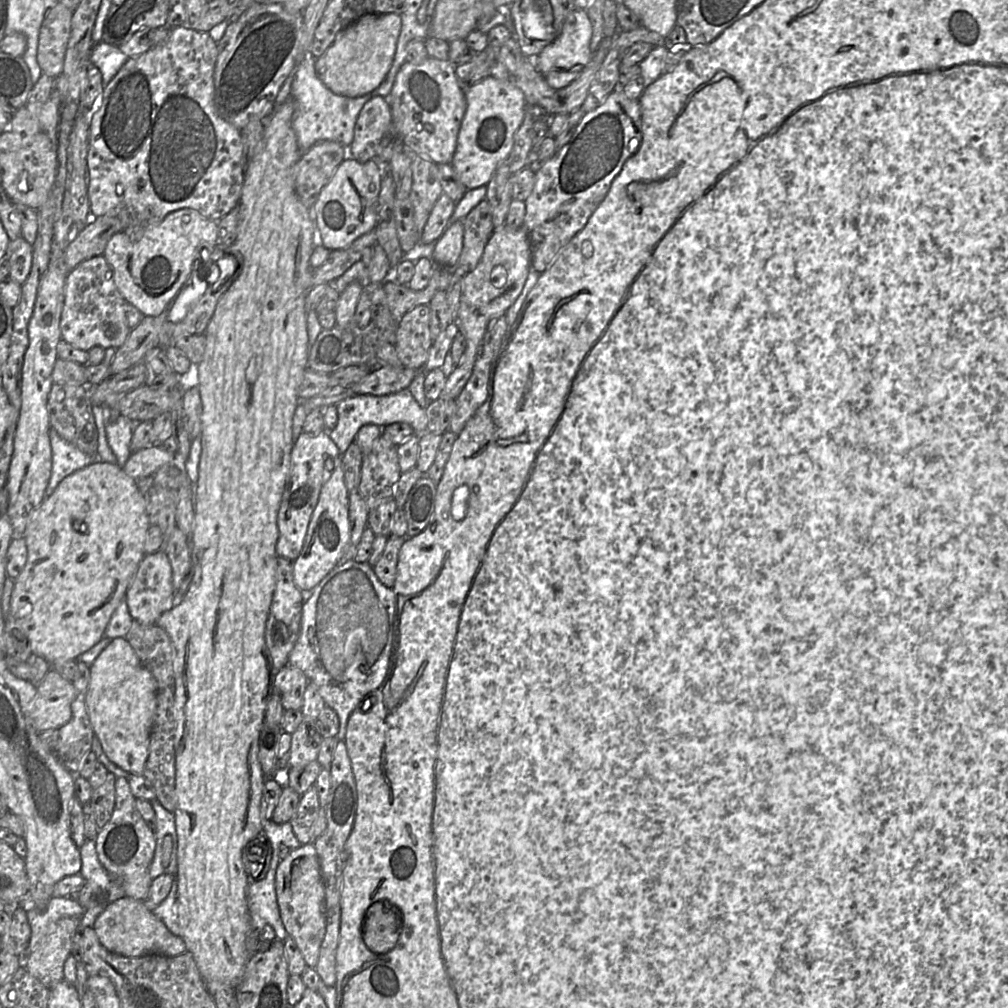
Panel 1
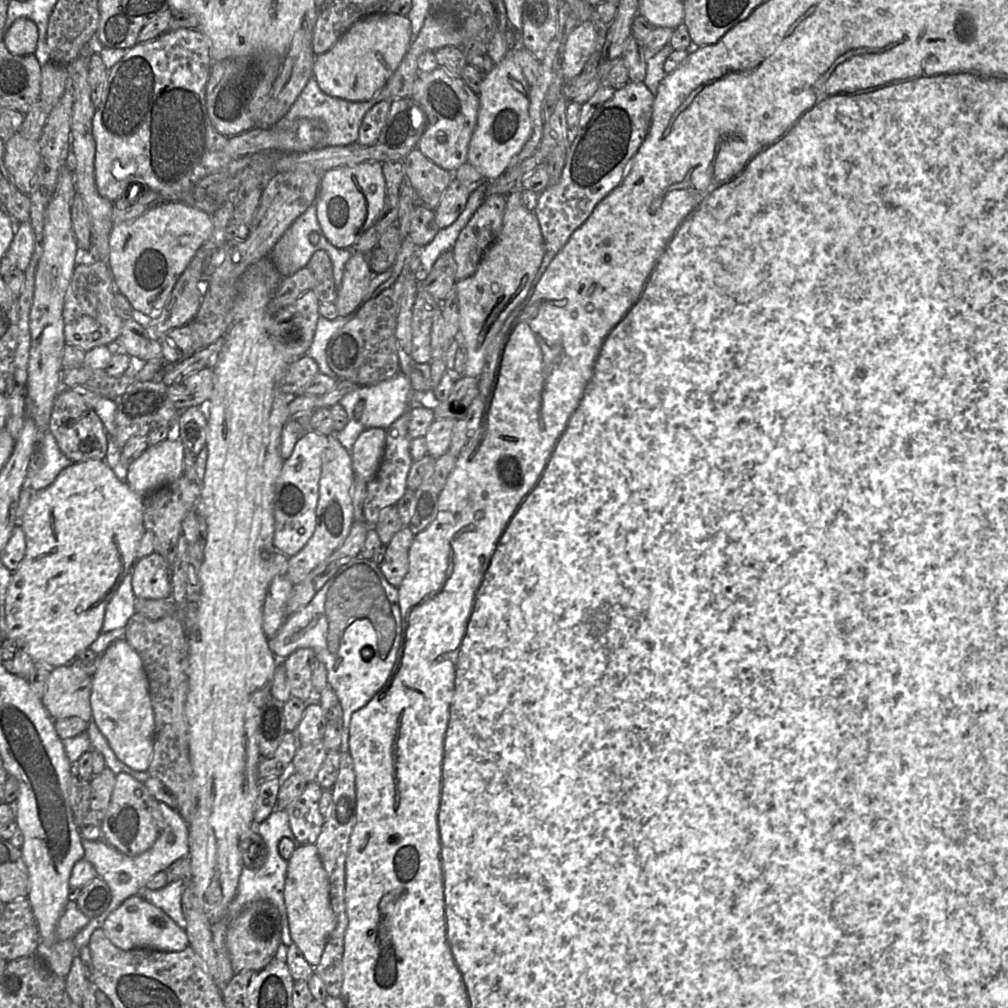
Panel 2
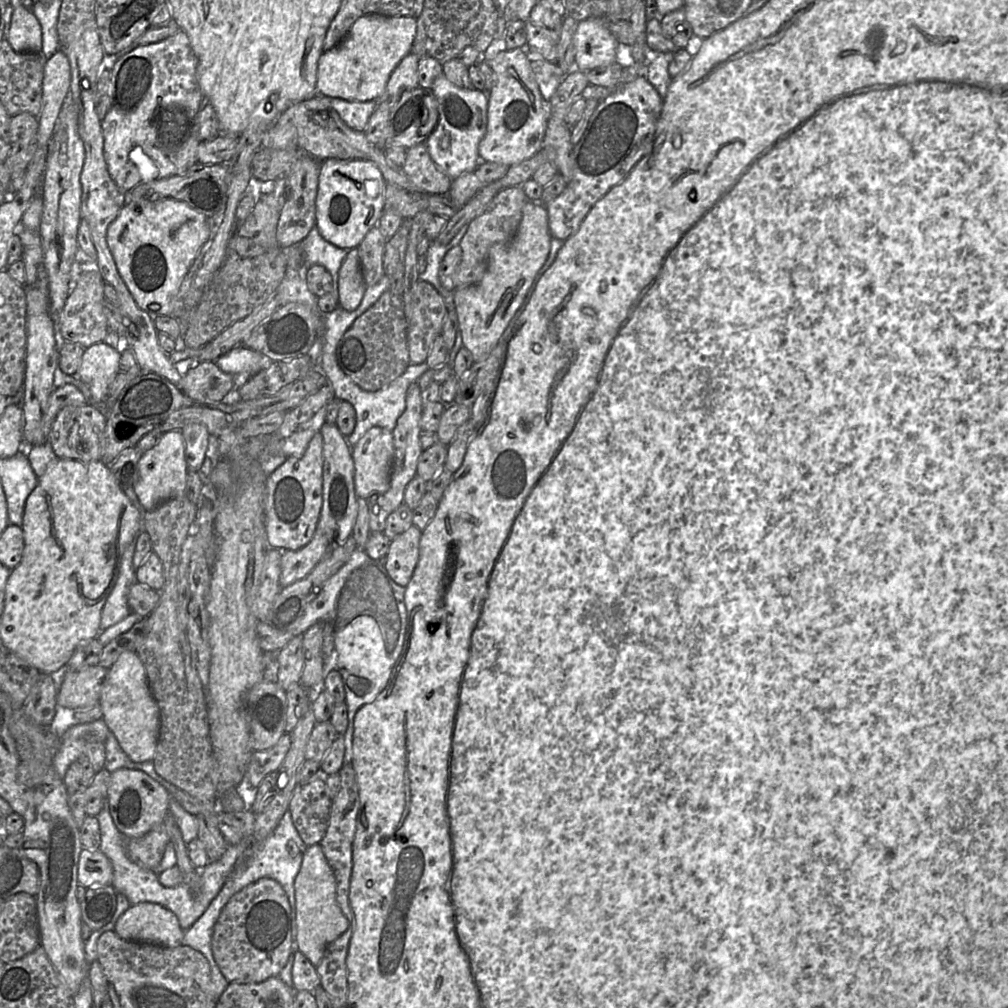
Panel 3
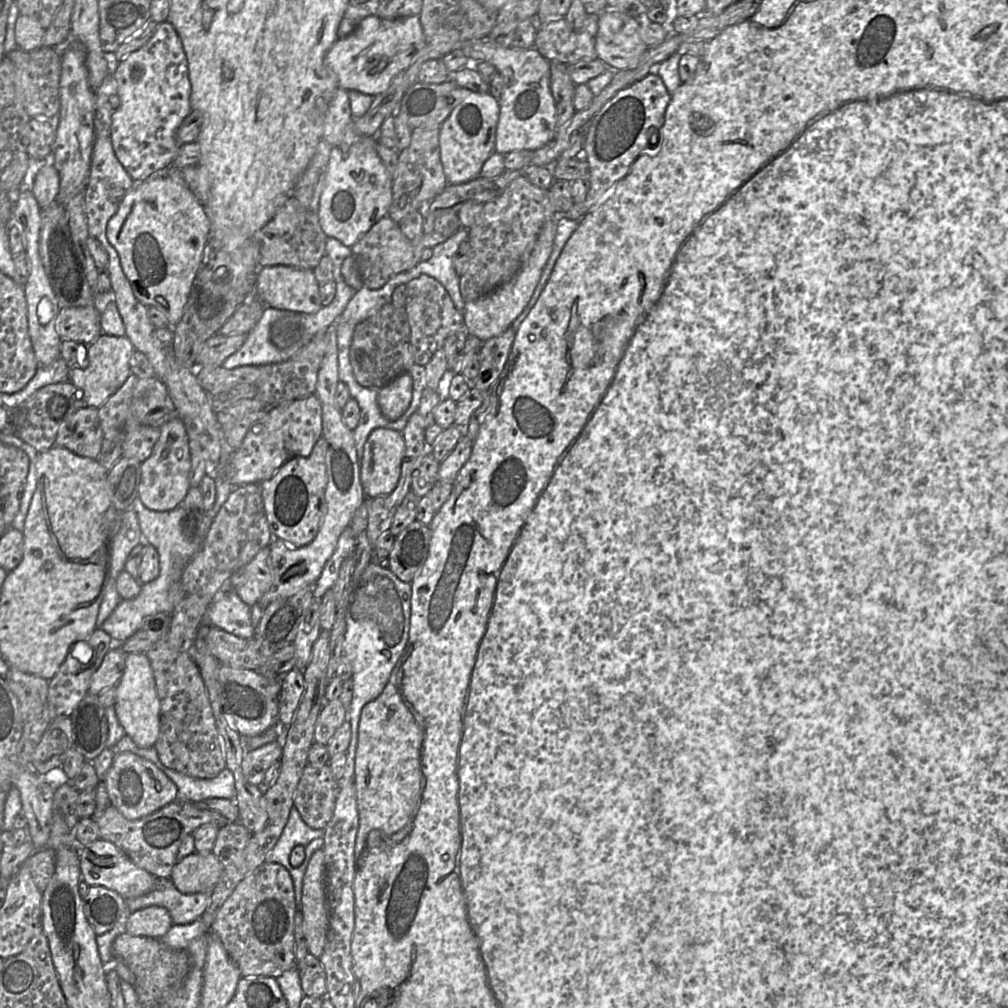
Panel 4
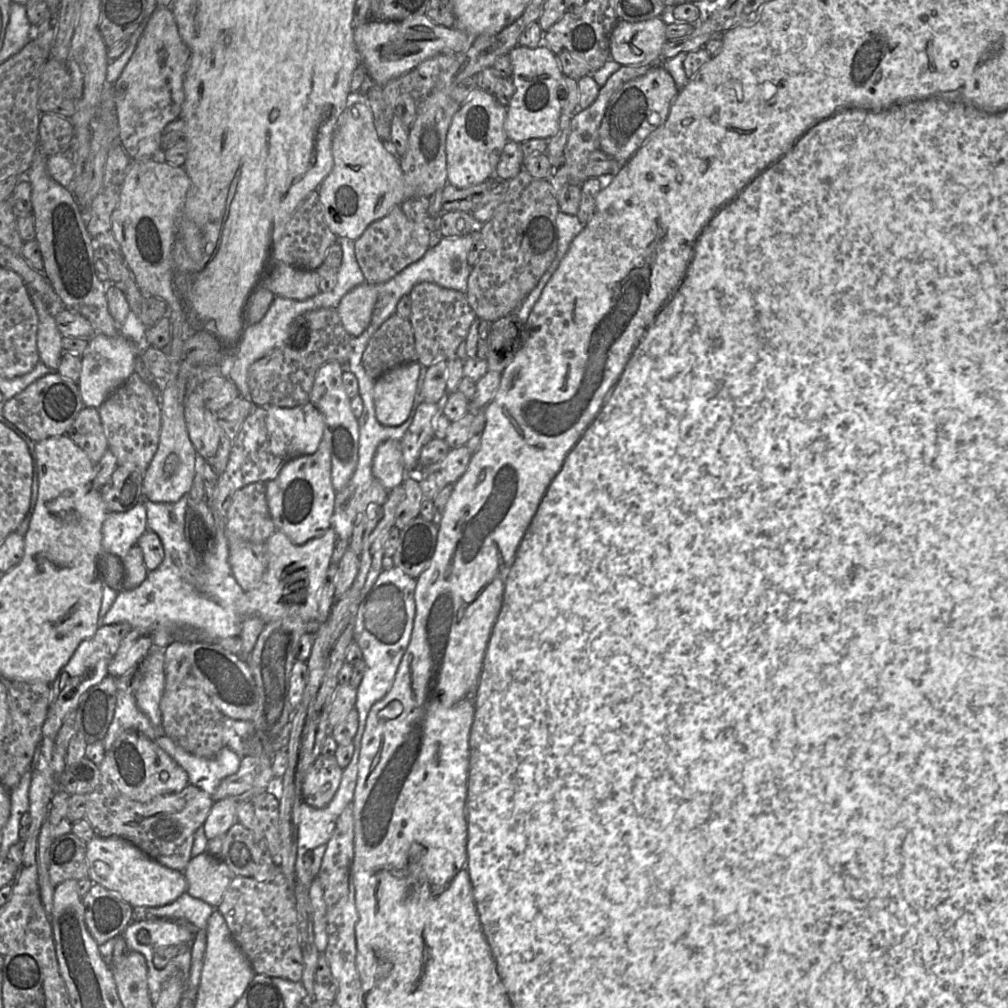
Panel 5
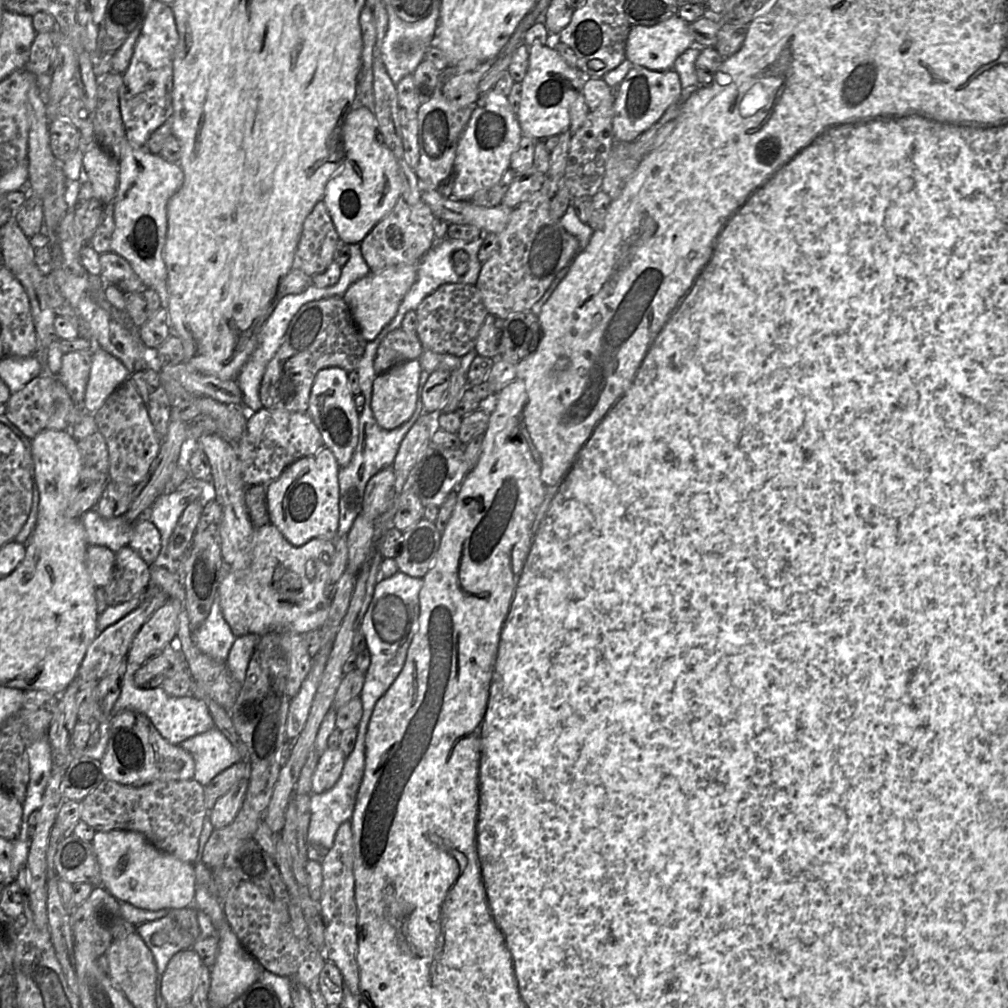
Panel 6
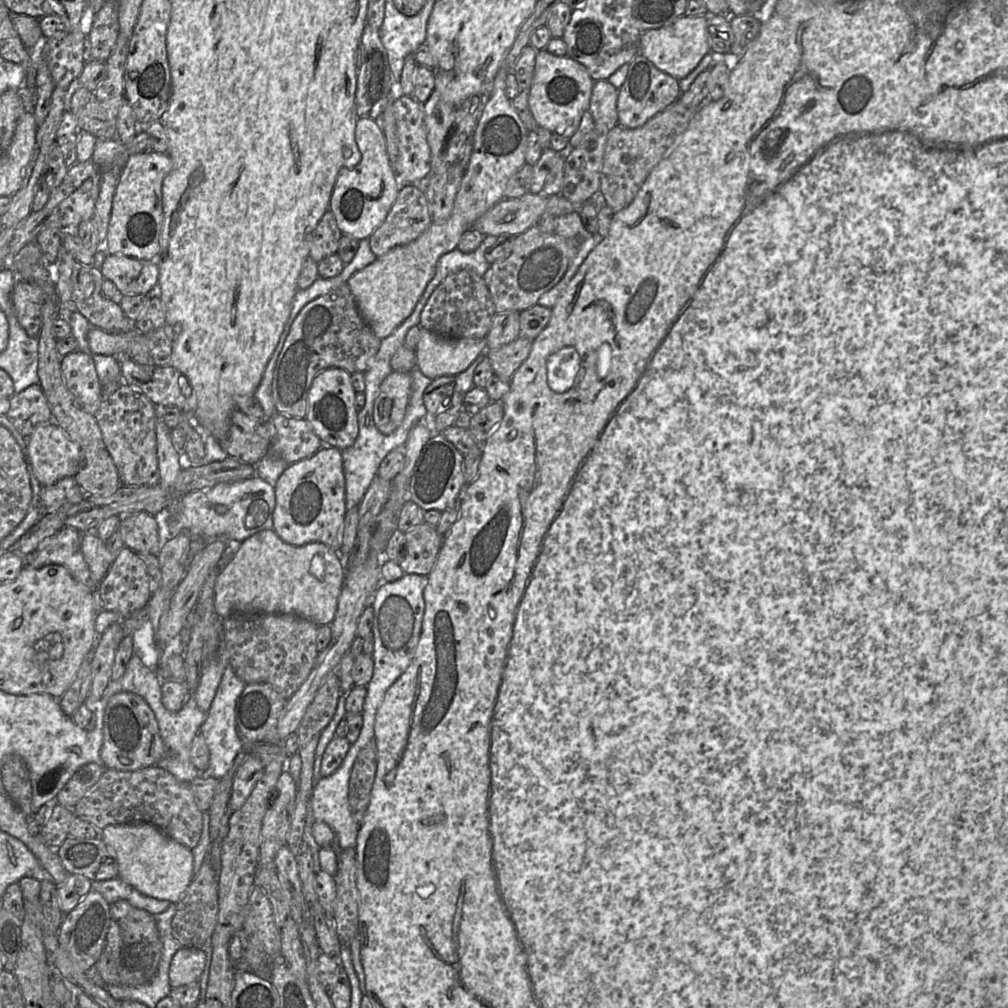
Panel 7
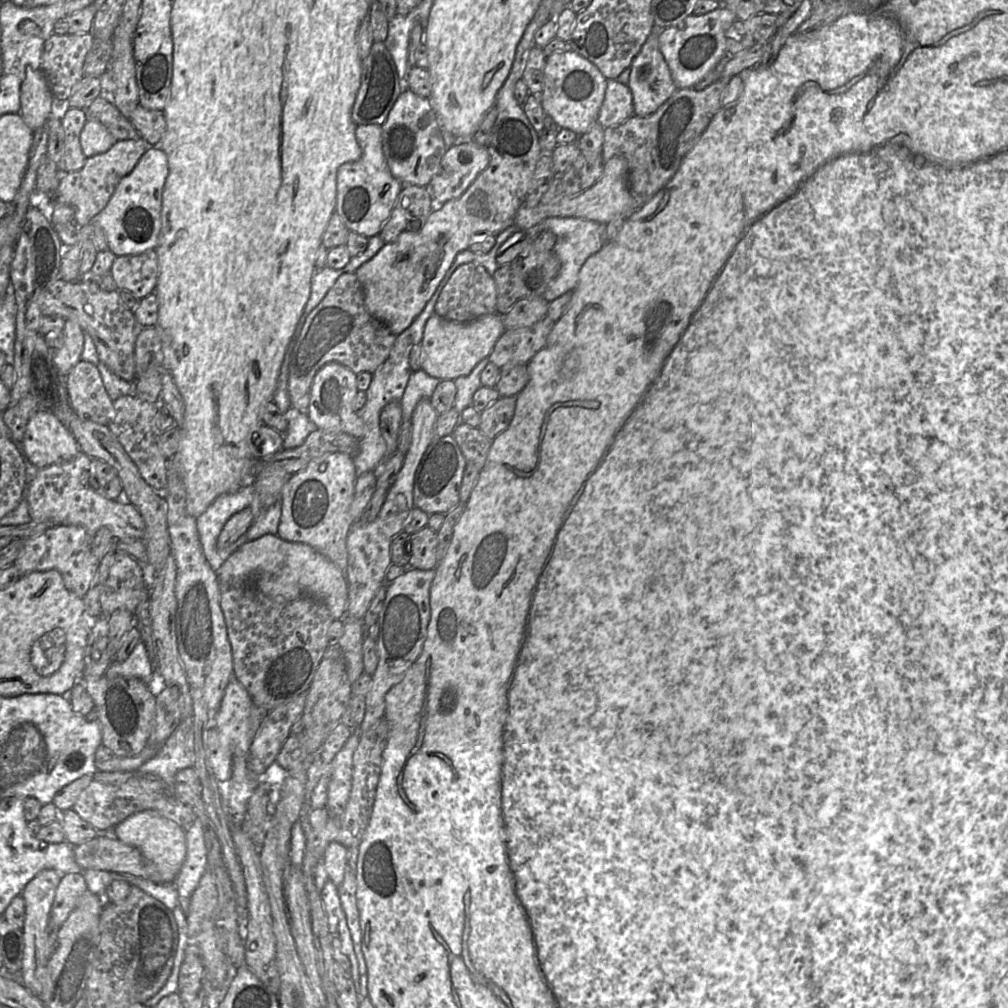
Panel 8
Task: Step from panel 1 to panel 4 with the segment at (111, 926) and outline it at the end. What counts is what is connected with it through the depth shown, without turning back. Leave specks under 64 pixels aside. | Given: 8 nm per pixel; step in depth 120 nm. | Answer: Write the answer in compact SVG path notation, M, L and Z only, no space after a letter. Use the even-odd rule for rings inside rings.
M148 906L130 913L126 932L133 936L161 938L172 925L172 918L166 908Z

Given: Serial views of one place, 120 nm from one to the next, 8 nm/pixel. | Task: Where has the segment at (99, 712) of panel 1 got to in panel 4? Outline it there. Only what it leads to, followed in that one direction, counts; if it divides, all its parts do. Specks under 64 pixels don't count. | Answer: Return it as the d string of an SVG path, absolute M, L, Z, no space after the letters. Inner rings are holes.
M129 653L124 674L117 684L115 711L119 723L137 746L155 747L160 732L161 703L157 694L155 677L146 653Z

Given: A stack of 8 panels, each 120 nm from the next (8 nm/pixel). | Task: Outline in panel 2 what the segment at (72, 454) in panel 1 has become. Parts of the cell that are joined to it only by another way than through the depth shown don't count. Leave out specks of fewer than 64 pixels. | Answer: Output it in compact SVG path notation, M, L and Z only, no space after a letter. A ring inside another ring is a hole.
M49 431L41 439L39 450L44 456L44 465L36 474L27 475L25 485L39 492L51 485L59 473L72 464L59 449L56 440Z

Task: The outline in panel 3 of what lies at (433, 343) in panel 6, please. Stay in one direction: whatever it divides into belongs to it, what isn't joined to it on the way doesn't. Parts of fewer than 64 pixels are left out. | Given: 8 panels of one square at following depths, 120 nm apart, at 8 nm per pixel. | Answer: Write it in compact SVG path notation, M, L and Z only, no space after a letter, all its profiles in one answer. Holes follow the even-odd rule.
M419 280L413 288L407 321L407 346L412 364L422 364L435 338L442 333L448 308L443 297L430 283Z

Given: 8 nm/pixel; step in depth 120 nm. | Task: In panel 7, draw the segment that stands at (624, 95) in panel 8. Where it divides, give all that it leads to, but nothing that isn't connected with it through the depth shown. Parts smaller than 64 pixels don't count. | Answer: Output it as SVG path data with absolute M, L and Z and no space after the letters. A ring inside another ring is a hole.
M608 80L594 82L588 111L595 123L604 123L610 128L618 125L618 91Z

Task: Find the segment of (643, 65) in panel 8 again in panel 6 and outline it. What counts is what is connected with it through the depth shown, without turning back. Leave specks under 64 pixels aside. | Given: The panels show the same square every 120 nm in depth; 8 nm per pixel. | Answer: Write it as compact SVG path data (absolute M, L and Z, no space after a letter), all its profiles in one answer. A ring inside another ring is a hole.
M633 65L615 91L612 132L616 142L632 142L656 123L681 98L681 83L673 69L654 71Z

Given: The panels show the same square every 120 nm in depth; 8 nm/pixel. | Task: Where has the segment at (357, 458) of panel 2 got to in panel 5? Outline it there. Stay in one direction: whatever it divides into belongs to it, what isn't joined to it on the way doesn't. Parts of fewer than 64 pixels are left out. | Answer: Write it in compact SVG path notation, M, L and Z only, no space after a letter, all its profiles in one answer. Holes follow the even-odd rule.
M387 440L378 446L373 459L372 474L387 490L403 484L407 473L403 465L401 441Z

